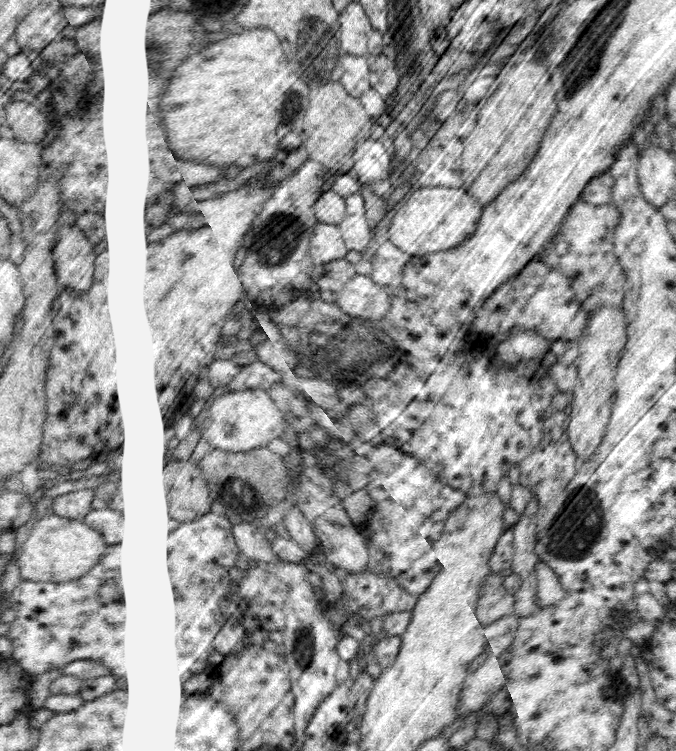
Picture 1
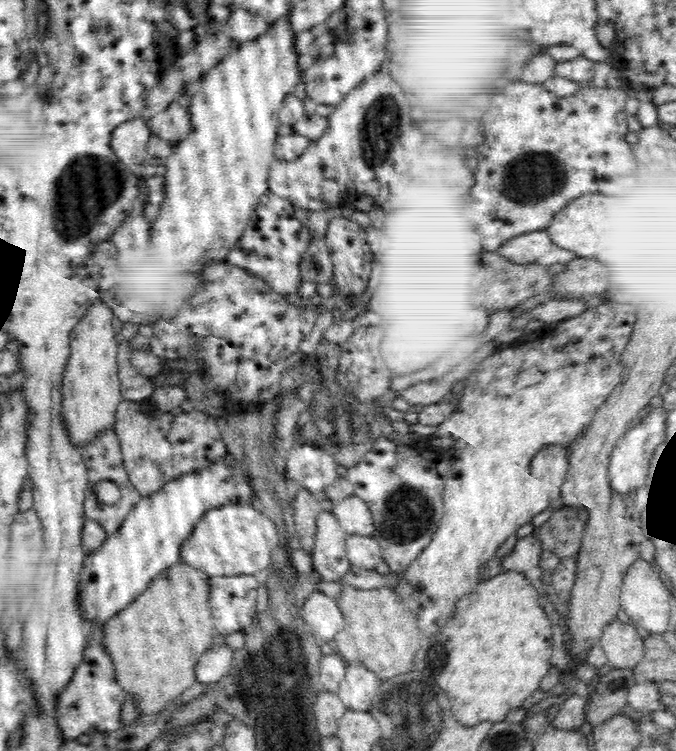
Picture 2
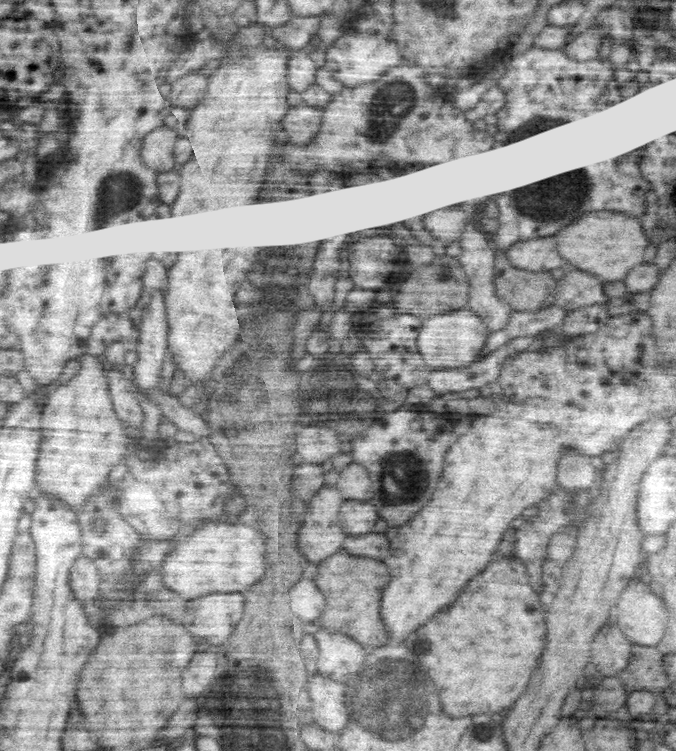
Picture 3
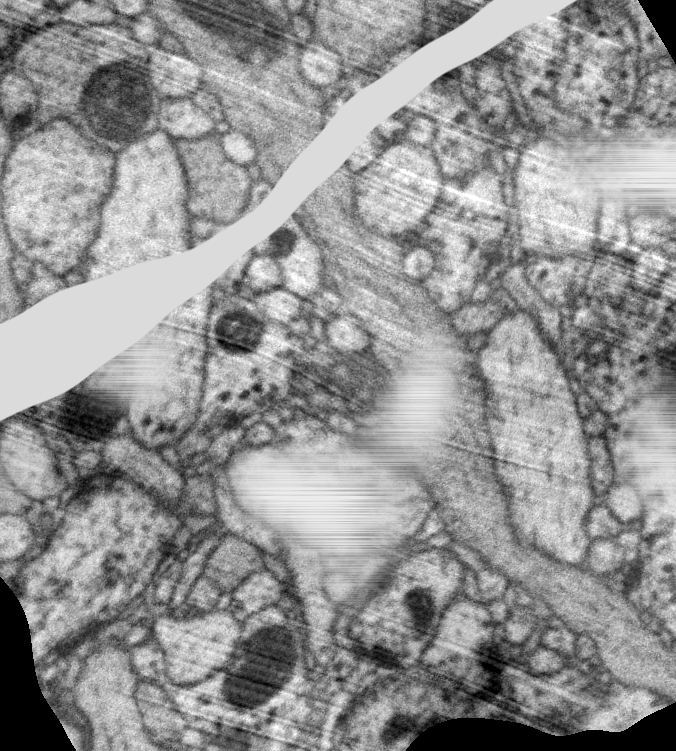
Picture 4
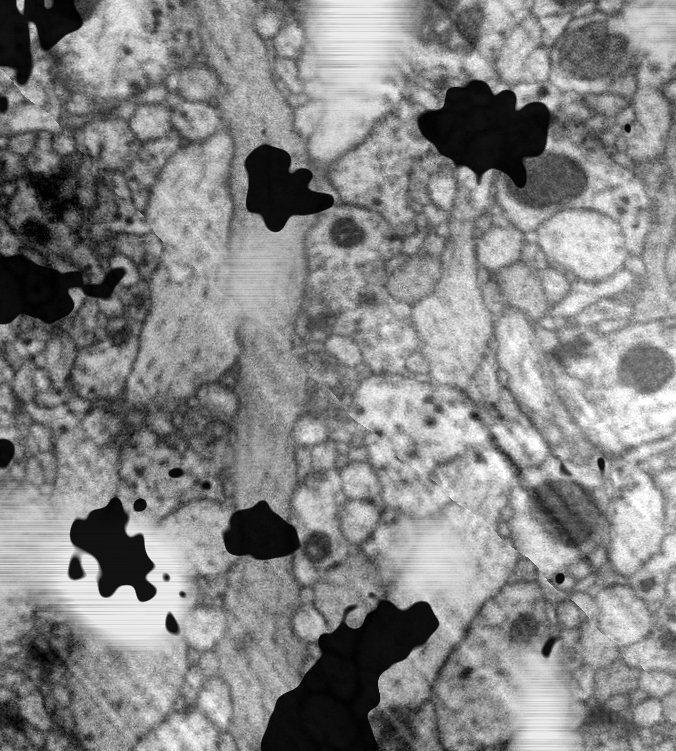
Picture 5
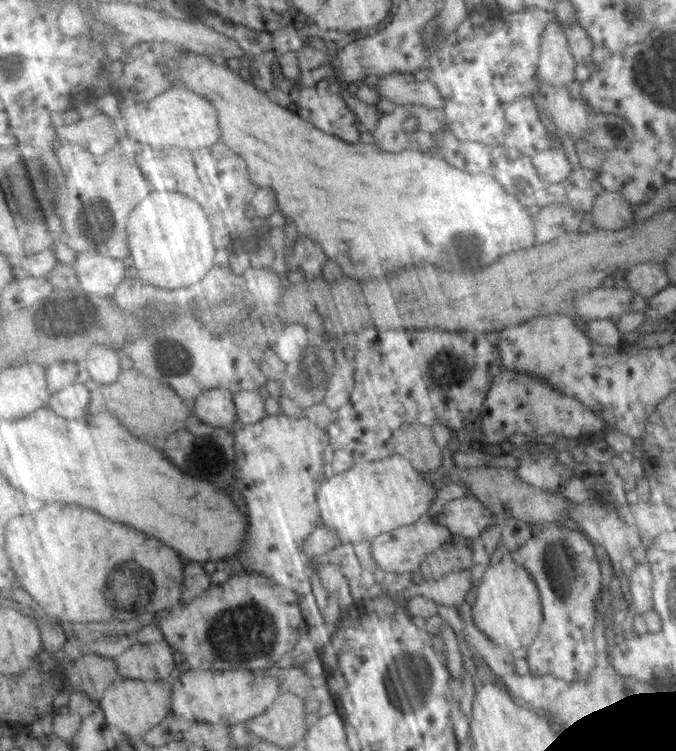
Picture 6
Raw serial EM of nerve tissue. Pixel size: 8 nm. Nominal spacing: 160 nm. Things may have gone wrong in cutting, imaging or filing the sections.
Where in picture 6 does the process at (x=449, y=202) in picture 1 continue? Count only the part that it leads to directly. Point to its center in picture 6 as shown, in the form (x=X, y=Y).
(x=165, y=230)

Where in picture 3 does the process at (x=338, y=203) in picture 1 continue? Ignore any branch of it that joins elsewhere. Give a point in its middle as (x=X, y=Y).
(x=357, y=518)

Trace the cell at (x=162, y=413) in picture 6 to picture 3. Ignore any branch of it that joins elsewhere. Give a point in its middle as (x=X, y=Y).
(x=353, y=587)

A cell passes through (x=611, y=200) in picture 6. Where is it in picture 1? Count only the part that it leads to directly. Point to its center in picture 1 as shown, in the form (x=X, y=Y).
(x=493, y=605)

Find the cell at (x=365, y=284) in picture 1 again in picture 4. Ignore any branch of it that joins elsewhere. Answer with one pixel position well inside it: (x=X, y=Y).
(x=346, y=333)

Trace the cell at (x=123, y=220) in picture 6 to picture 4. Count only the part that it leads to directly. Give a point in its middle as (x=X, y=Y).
(x=460, y=145)

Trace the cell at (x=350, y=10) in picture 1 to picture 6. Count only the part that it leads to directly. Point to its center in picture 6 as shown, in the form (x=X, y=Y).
(x=17, y=391)

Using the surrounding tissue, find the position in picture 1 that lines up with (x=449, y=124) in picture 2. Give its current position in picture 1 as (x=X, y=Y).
(x=243, y=643)

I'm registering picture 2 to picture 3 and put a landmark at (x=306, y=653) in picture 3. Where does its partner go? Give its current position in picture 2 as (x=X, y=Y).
(x=330, y=675)

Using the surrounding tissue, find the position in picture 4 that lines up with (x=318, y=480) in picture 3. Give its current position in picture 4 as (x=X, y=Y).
(x=312, y=291)

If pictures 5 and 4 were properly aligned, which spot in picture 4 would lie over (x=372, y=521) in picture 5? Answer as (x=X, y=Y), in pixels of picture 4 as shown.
(x=252, y=285)

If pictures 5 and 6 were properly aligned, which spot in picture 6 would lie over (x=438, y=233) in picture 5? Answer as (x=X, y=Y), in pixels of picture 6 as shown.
(x=478, y=465)

